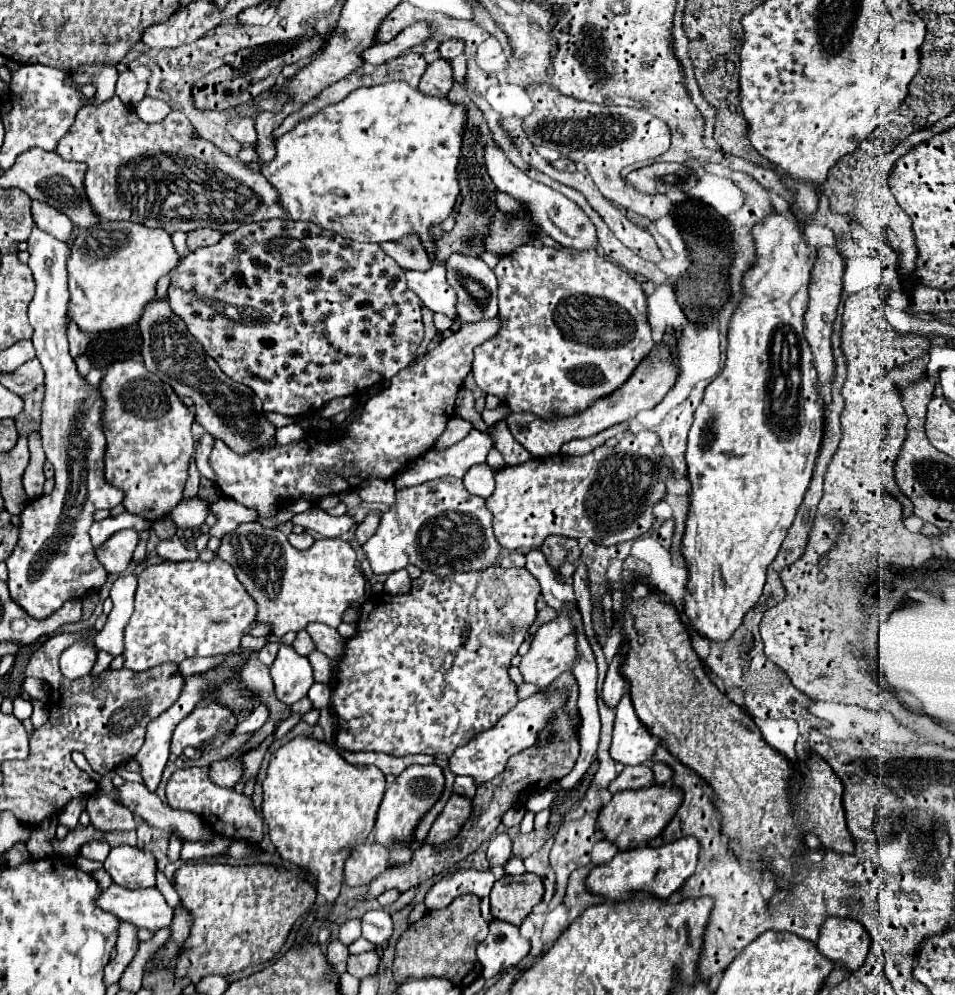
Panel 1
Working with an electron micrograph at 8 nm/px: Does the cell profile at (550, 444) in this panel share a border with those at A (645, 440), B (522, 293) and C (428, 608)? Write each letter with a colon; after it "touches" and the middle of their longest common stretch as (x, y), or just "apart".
A: touches (546, 456)
B: touches (589, 405)
C: apart

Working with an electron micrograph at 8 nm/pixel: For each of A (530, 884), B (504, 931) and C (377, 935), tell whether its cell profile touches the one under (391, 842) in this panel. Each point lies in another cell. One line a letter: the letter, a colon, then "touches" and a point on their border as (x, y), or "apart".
A: apart
B: apart
C: apart

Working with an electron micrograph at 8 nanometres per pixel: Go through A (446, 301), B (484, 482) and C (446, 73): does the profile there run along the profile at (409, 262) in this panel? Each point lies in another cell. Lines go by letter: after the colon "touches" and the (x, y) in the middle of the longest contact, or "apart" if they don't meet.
A: touches (420, 270)
B: apart
C: apart

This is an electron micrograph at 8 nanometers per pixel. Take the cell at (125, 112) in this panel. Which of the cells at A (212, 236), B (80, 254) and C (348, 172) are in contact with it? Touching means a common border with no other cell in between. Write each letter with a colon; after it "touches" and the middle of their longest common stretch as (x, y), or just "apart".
A: touches (206, 227)
B: touches (138, 223)
C: touches (277, 190)

